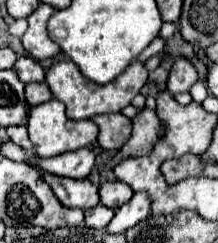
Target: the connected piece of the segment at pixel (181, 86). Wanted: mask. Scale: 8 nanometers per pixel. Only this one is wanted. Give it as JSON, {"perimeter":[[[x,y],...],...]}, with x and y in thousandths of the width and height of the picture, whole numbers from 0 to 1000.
{"perimeter":[[[835,239],[817,247],[789,288],[780,288],[780,321],[771,321],[771,379],[780,387],[826,387],[826,379],[872,379],[872,362],[890,354],[890,337],[908,329],[908,305],[890,288],[890,272]]]}

